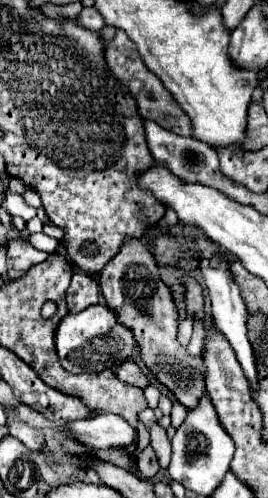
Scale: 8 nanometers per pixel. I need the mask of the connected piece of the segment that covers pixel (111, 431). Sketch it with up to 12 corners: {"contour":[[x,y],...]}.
{"contour":[[114,413],[64,423],[92,449],[126,447],[138,431]]}

